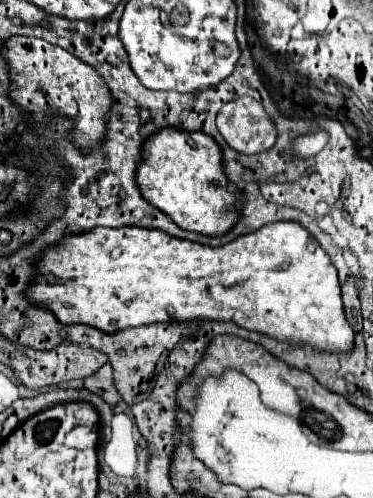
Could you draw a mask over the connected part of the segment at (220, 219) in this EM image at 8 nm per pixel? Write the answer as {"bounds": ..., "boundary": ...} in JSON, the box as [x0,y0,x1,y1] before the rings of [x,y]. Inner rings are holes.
{"bounds":[135,126,237,236],"boundary":[[[167,126],[167,128],[161,128],[159,132],[151,134],[143,144],[141,164],[137,166],[135,178],[137,178],[141,196],[185,230],[193,230],[193,232],[199,232],[205,236],[219,236],[219,234],[225,234],[227,230],[231,230],[233,222],[237,222],[237,190],[229,184],[229,180],[223,174],[221,148],[205,132],[187,132],[183,128]],[[225,204],[229,204],[227,212],[221,210],[221,206],[225,206]]]}

